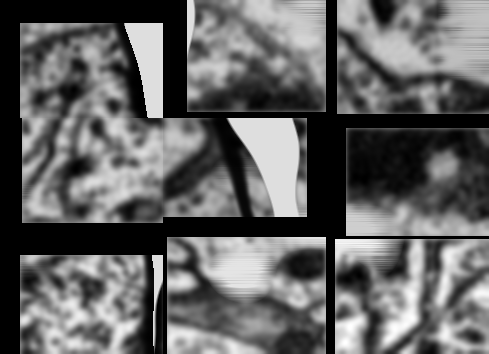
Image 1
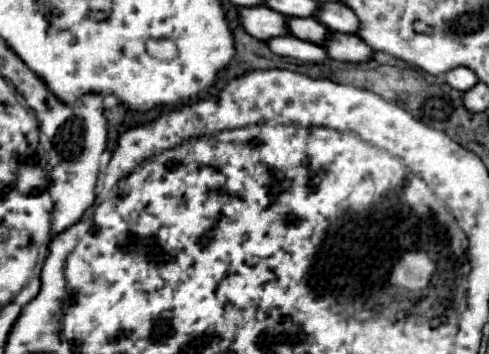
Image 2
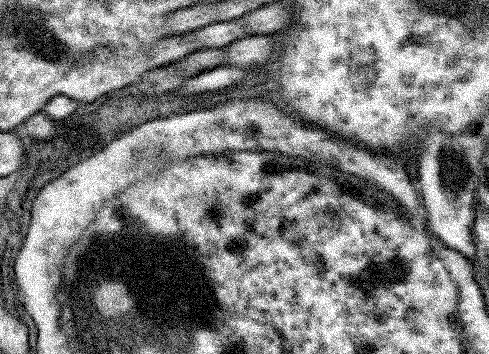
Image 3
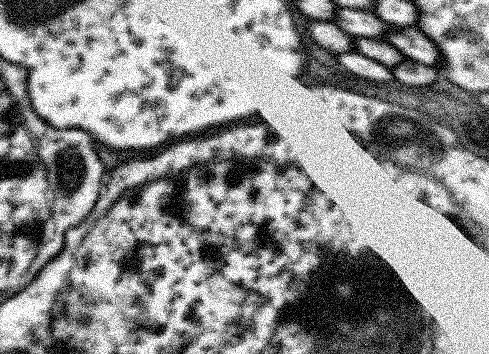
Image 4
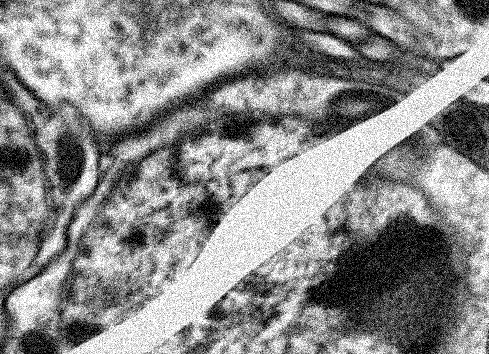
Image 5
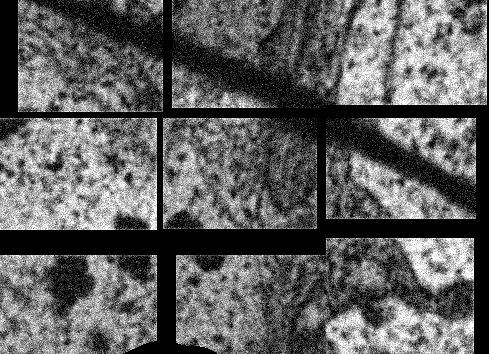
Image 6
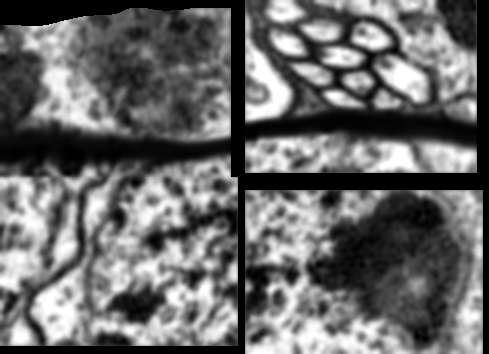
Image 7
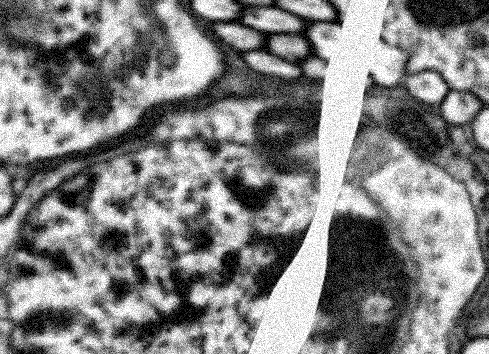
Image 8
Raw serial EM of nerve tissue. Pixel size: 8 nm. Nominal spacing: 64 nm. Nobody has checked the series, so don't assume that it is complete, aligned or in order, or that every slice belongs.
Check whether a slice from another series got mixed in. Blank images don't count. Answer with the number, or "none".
6

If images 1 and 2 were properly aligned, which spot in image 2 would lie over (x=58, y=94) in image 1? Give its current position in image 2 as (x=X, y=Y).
(x=202, y=191)

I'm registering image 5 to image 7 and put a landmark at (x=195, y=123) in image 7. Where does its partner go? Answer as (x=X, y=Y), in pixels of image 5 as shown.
(x=189, y=47)

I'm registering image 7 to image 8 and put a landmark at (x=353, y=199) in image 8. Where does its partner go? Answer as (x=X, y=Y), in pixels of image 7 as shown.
(x=397, y=157)

